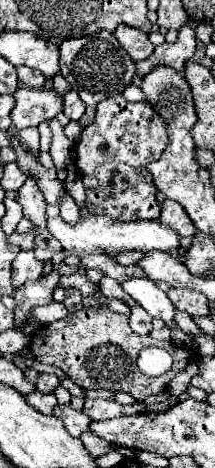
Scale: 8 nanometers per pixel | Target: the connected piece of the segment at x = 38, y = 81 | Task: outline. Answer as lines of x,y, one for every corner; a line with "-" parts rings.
17,68
19,80
29,88
41,88
45,84
45,76
33,68

